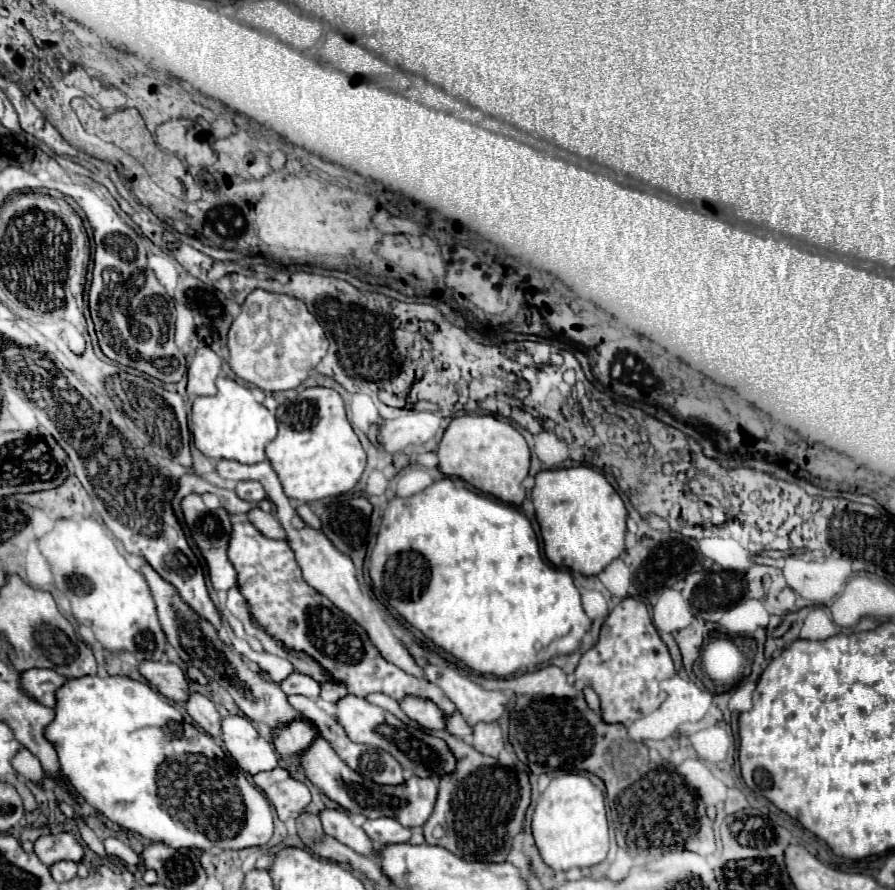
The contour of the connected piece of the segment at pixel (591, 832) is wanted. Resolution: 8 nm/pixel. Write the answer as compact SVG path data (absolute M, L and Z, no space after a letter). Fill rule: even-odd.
M566 773L554 777L536 803L532 815L532 833L540 857L554 871L602 863L608 853L608 821L602 791L582 775Z

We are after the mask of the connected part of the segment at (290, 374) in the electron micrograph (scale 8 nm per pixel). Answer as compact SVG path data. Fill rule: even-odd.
M254 289L228 331L228 349L228 363L240 379L274 393L298 387L326 355L328 339L302 301Z

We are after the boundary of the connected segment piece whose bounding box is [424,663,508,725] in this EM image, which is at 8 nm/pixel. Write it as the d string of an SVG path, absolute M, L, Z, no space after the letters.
M430 663L424 673L446 693L446 697L464 715L468 725L496 723L508 707L508 697L504 695L504 691L482 689L478 683L460 675L454 667L440 667Z

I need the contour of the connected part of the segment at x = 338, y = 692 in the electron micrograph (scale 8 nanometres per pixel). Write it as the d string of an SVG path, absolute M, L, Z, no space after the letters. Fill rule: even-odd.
M326 681L326 683L322 683L322 693L320 693L320 697L326 699L326 701L336 701L336 699L344 697L346 693L348 693L348 691L346 691L346 687L344 687L342 683Z

